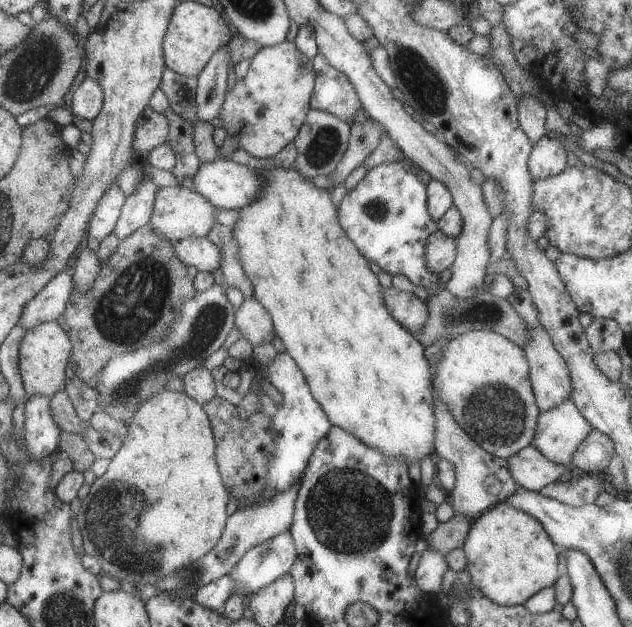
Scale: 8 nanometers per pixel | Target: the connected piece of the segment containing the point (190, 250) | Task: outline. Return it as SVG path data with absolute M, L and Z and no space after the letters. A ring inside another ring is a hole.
M208 237L185 238L171 242L174 254L187 266L194 266L200 272L213 272L220 269L222 252L220 247L208 240Z

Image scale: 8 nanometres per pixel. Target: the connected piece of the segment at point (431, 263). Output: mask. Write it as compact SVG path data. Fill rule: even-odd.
M438 229L426 244L426 266L440 275L454 264L456 253L457 239Z

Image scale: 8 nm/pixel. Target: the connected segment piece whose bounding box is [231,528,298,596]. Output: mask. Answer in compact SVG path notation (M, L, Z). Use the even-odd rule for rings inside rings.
M290 528L250 548L231 573L234 580L232 594L256 594L260 588L290 572L296 556L296 544Z

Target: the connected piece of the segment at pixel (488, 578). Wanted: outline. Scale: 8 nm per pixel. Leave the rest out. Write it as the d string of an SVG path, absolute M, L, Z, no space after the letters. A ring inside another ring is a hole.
M504 501L486 509L473 521L462 550L466 553L465 569L478 592L492 602L510 607L524 605L538 591L557 583L558 560L565 548L554 544L533 516Z

